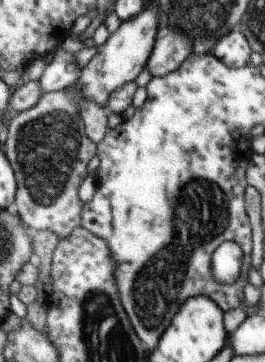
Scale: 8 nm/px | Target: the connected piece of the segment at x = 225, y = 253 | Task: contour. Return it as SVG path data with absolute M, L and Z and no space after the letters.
M225 241L212 253L211 275L222 285L230 285L238 279L242 265L242 249L238 243Z

